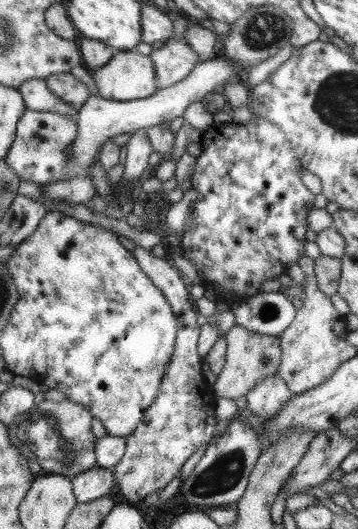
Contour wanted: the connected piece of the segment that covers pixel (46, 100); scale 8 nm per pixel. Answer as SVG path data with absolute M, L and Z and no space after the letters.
M44 79L27 80L22 83L18 91L22 94L26 109L65 114L65 116L76 120L77 109L73 109L69 103L65 103L57 95L54 95L47 88Z

